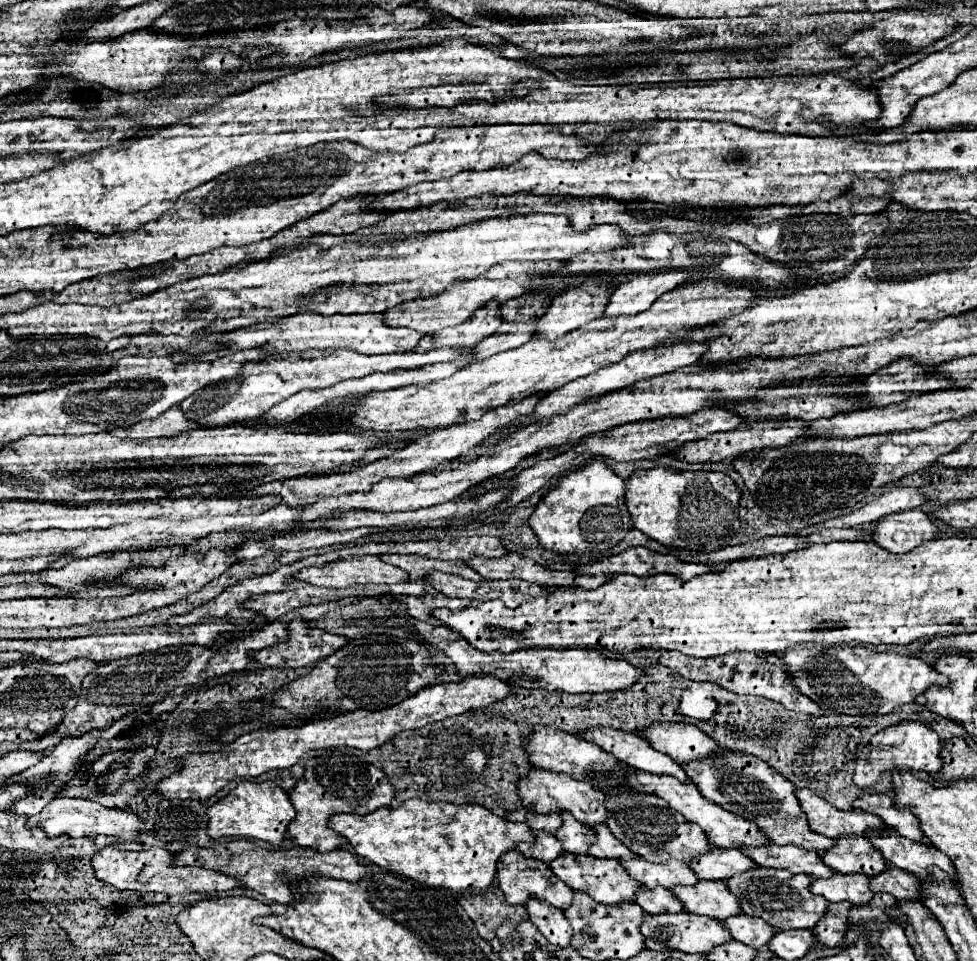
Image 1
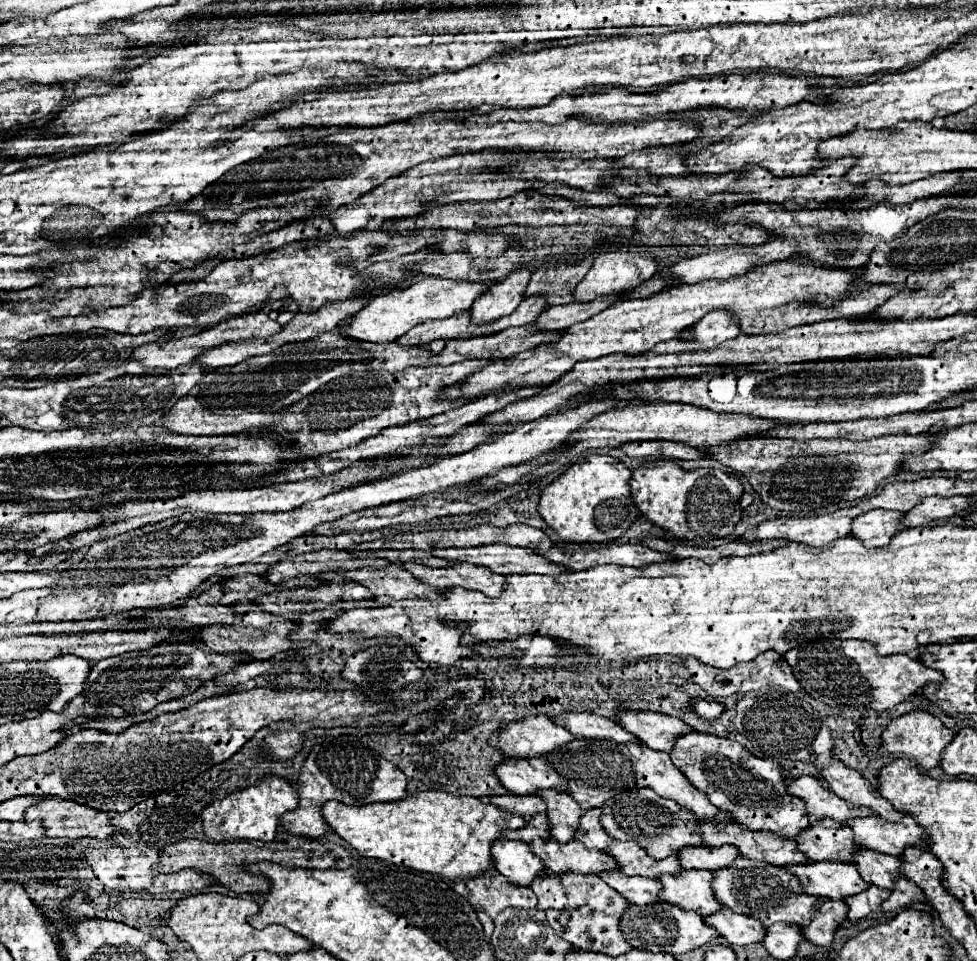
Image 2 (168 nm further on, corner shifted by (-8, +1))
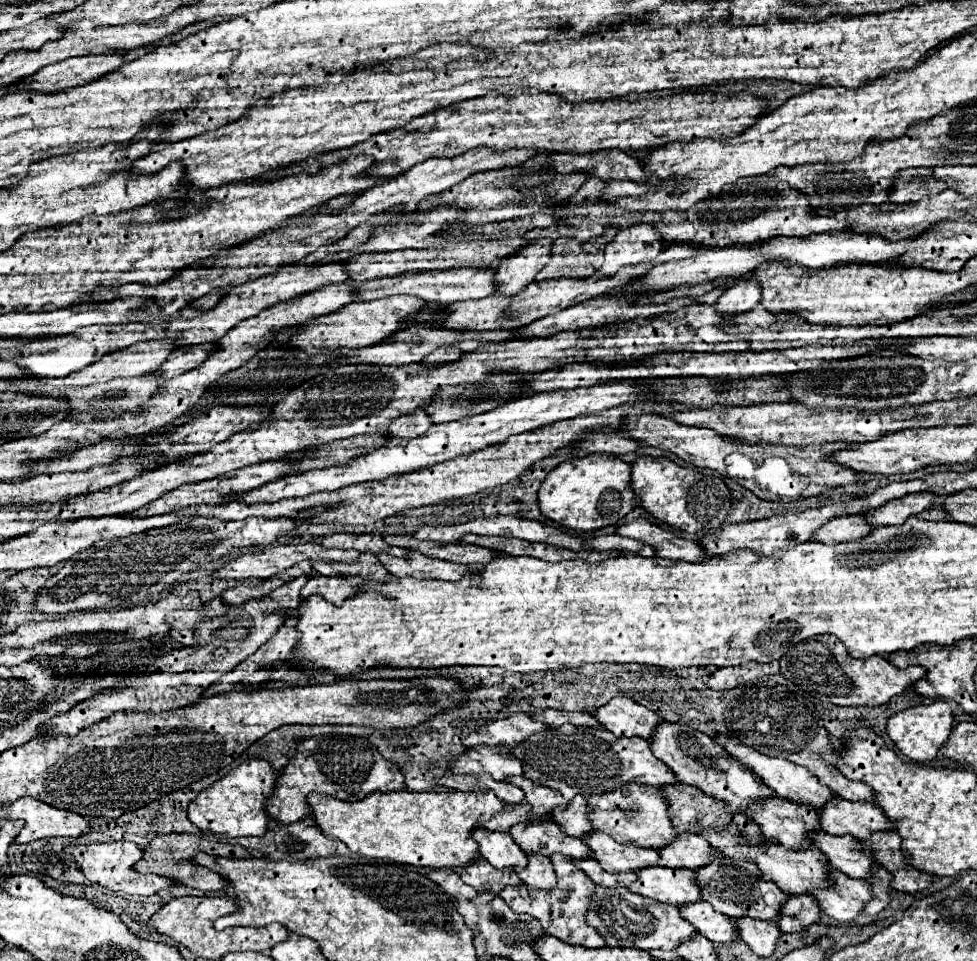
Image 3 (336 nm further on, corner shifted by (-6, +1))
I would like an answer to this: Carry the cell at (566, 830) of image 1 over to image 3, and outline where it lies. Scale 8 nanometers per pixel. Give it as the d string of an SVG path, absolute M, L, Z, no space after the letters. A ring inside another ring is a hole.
M507 777L507 781L515 783L517 787L523 789L525 801L531 805L531 817L545 819L547 813L553 811L555 807L567 807L567 801L555 789L541 787L541 785L533 783L531 779L525 779L525 777Z

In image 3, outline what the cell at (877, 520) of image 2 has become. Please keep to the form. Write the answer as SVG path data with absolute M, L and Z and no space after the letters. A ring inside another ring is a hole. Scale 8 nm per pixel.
M843 515L843 517L833 517L829 523L821 525L811 541L819 541L819 543L843 543L843 541L857 541L861 537L865 537L871 531L871 527L867 525L865 517L861 515Z

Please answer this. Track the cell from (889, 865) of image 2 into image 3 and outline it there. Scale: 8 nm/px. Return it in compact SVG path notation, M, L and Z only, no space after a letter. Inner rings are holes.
M813 831L809 837L813 845L827 857L833 869L843 871L847 877L869 879L875 861L871 857L871 851L861 847L861 841L847 835L827 835L823 831Z

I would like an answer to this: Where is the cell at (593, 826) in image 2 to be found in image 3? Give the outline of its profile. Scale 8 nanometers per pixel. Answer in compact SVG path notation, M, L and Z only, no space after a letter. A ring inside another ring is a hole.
M573 797L565 809L553 809L551 817L571 837L583 837L583 833L591 831L591 823L587 821L585 797Z

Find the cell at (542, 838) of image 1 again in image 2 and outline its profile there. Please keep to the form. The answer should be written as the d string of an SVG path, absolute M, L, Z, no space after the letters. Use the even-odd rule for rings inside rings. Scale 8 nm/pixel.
M537 813L533 817L527 819L527 825L523 829L517 831L505 831L503 833L505 839L513 839L513 841L523 841L523 843L531 843L535 837L547 841L551 839L551 827L549 827L549 819L543 813Z

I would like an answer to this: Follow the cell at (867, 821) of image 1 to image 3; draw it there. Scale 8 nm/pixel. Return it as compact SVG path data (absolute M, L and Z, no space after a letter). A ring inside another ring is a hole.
M717 737L715 739L717 745L721 745L731 757L735 757L737 761L741 761L743 765L747 765L747 769L751 769L759 779L763 779L763 783L773 789L779 797L783 799L791 799L791 801L797 801L797 803L803 803L803 805L811 805L815 809L823 807L831 797L831 789L827 789L827 785L821 785L817 781L817 777L813 777L803 765L797 765L797 763L791 763L787 759L777 759L777 757L767 757L767 755L761 755L759 751L755 751L753 747L747 747L747 745L741 745L737 739L727 739L727 737Z

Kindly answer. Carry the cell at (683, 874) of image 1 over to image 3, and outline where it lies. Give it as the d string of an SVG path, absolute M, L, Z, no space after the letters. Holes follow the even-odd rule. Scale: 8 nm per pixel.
M591 831L583 835L583 841L593 851L593 857L601 863L601 867L607 873L635 871L643 865L659 865L659 853L655 849L623 845L599 831Z

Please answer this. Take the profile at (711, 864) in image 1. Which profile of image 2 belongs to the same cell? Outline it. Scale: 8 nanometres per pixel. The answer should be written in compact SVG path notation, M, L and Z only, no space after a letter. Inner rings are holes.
M703 845L701 849L681 849L679 853L683 869L711 869L711 871L729 867L737 857L739 851L733 845L723 845L723 847Z

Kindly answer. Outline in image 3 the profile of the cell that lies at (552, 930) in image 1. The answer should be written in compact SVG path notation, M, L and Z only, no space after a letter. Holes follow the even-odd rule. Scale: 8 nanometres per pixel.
M527 855L529 863L527 867L519 869L519 877L527 887L535 887L535 889L553 889L555 887L555 873L553 873L553 865L549 857L543 855Z

